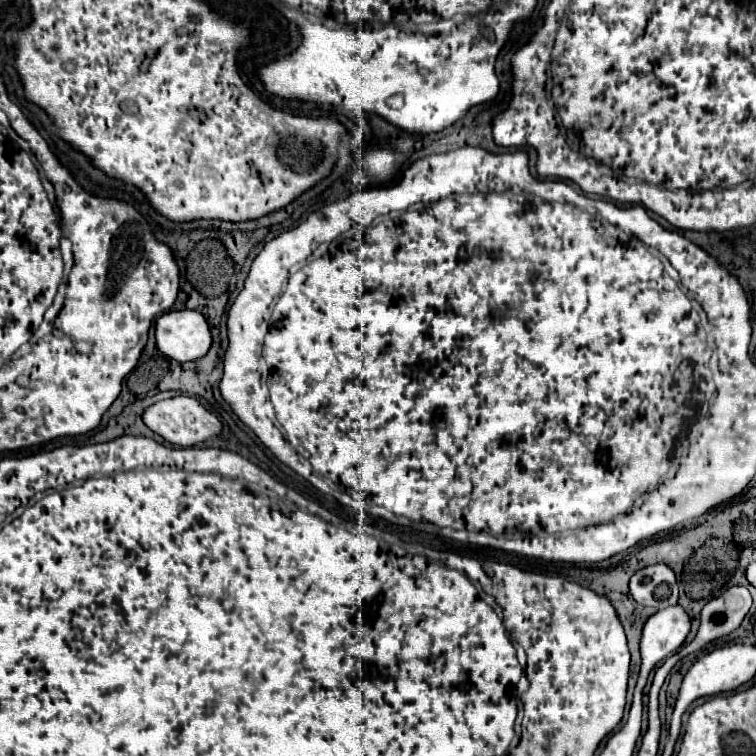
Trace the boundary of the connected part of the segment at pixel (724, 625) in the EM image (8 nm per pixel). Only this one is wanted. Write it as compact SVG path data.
M733 586L733 588L729 588L727 592L723 592L721 596L713 598L711 602L707 602L707 604L703 606L703 610L701 610L701 626L699 626L697 636L693 638L693 642L691 642L691 644L687 644L685 648L681 648L681 650L679 650L679 652L675 652L673 656L669 656L669 658L667 658L667 660L665 660L665 662L655 670L651 690L661 690L661 686L663 686L663 682L665 682L665 678L667 678L669 670L673 668L673 664L675 664L677 660L685 658L685 656L687 656L687 654L691 654L691 652L697 652L697 650L705 648L705 646L707 646L707 644L711 644L713 640L717 640L717 638L721 638L721 636L727 636L727 634L731 634L733 630L737 630L737 628L741 626L743 618L747 616L749 608L751 608L751 594L749 594L749 590L747 590L747 588L743 588L743 586Z

